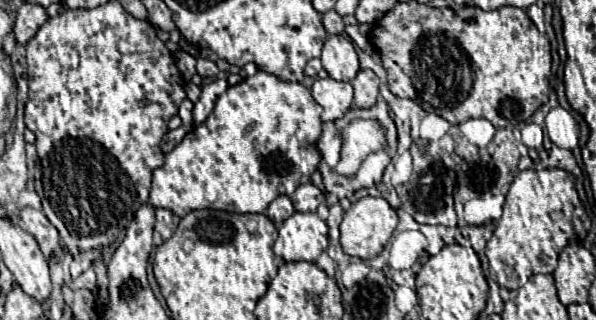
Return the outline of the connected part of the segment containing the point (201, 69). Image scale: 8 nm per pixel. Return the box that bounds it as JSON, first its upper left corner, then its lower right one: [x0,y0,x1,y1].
[198,58,218,78]

